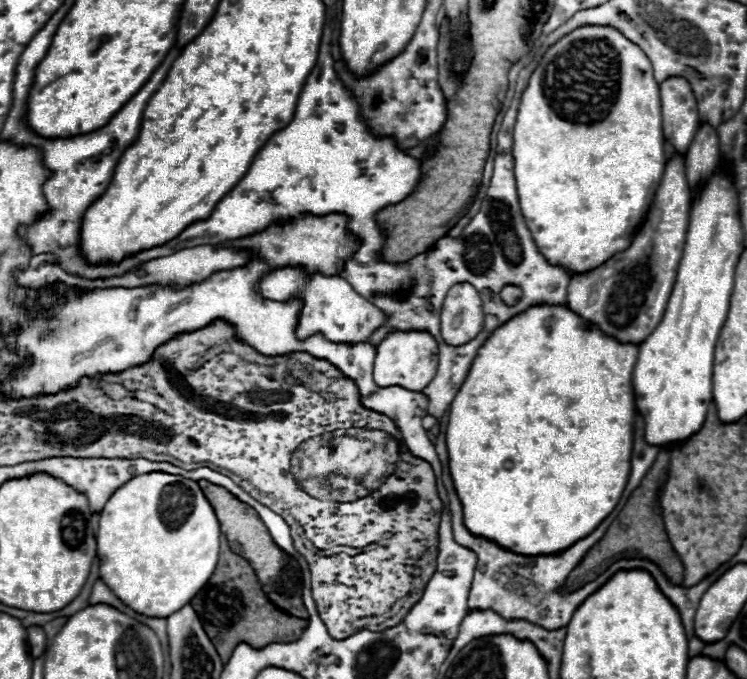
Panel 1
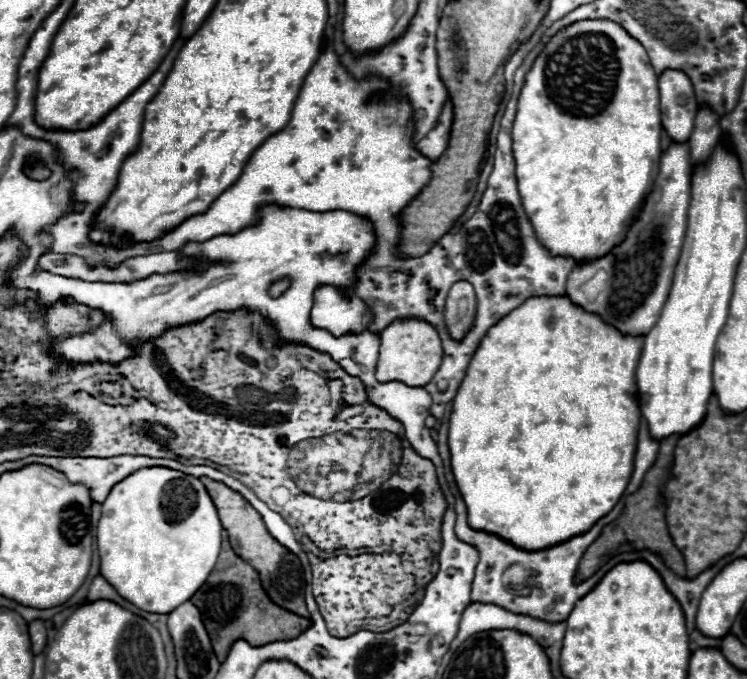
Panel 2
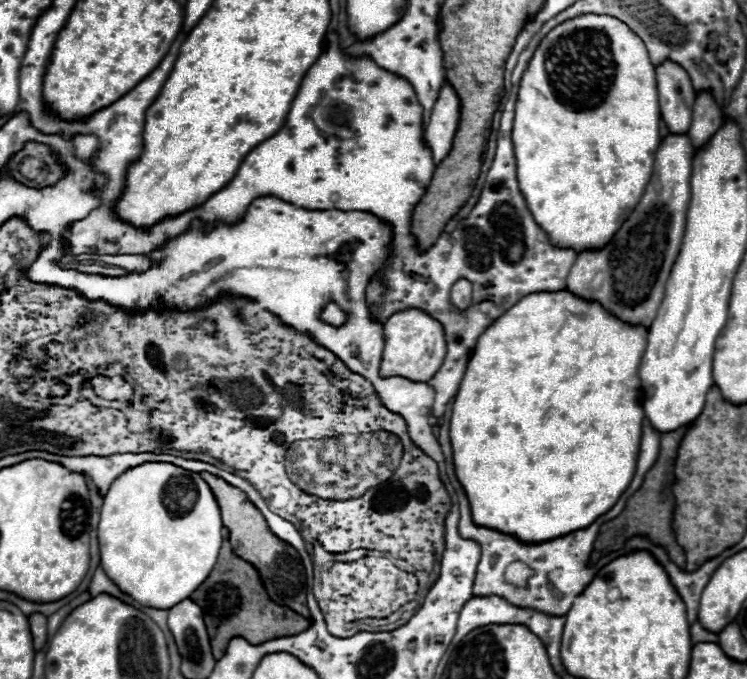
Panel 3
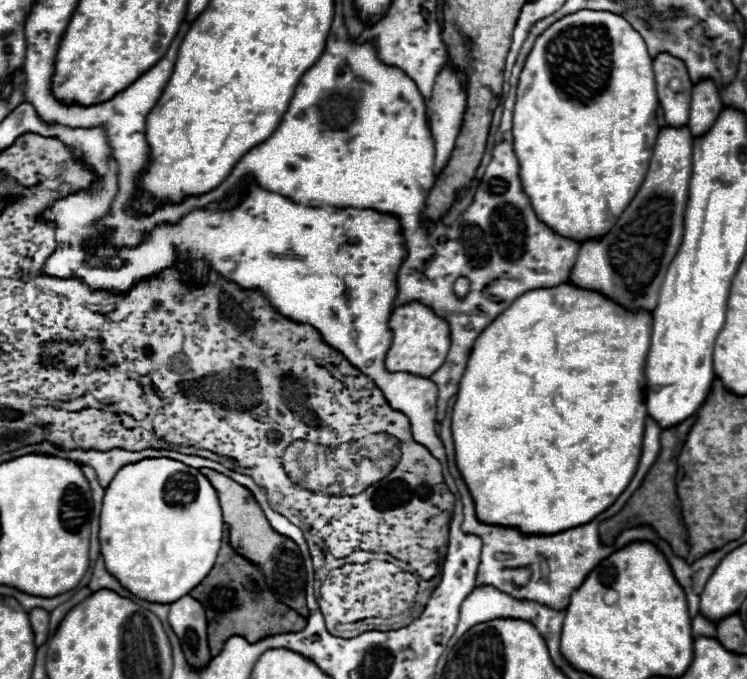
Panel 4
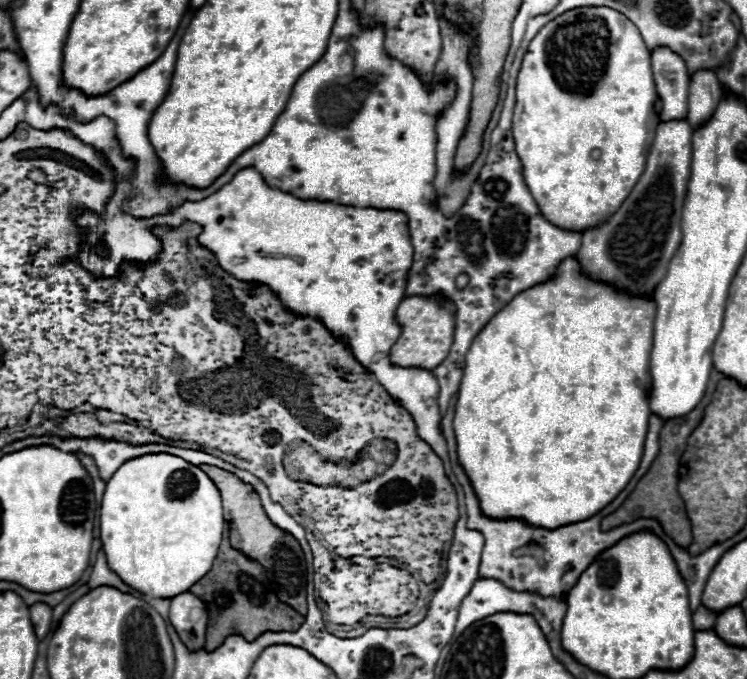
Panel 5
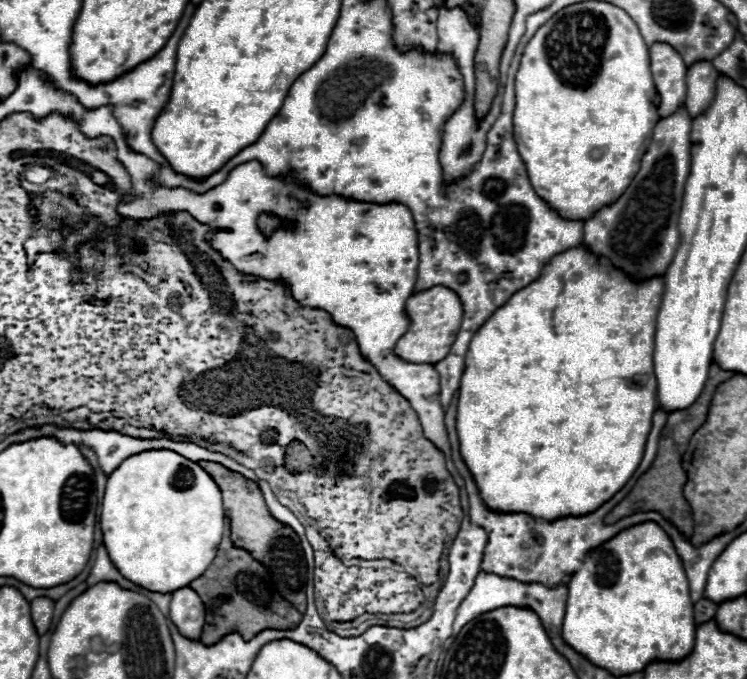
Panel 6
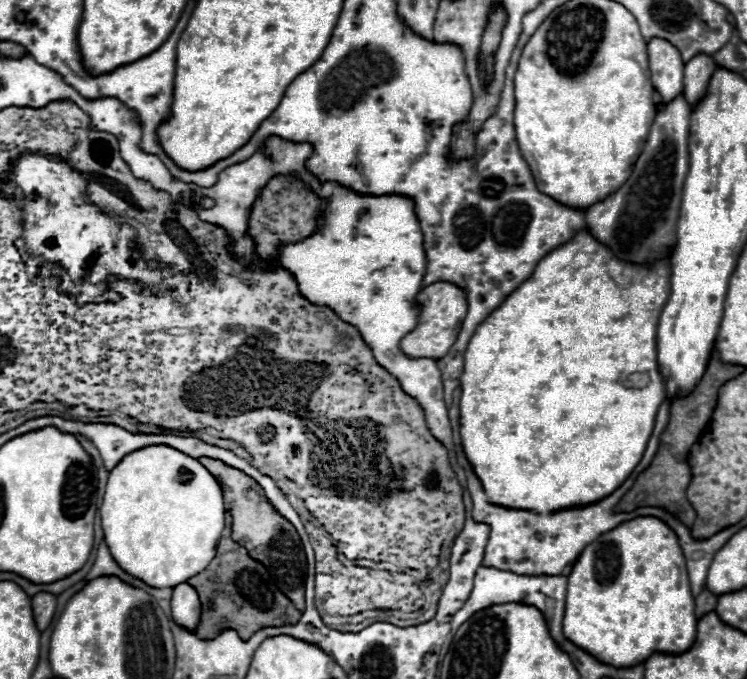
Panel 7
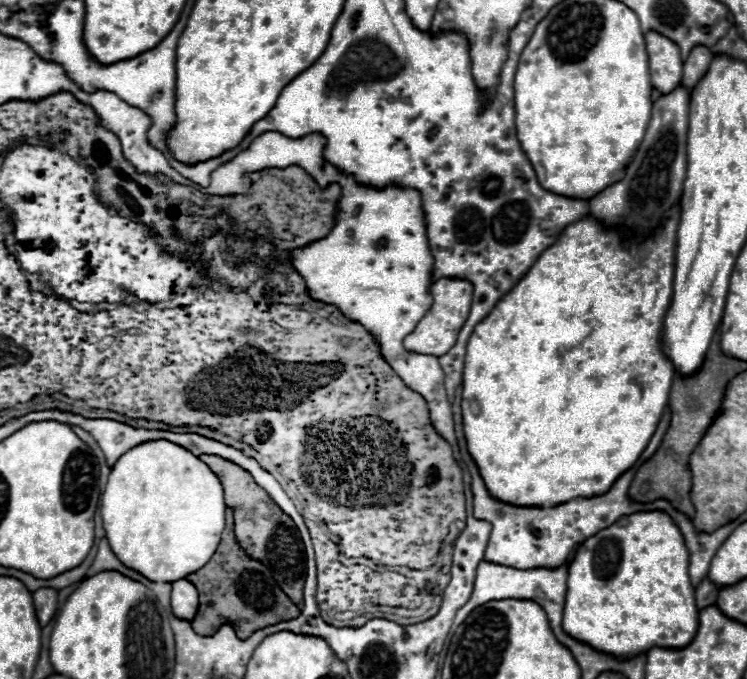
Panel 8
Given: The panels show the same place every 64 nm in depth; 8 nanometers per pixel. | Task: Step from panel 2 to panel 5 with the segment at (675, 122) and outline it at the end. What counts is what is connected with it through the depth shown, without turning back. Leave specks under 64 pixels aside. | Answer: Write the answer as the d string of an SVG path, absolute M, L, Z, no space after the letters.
M654 48L650 56L656 90L662 100L660 120L686 118L690 74L684 60L676 52L670 52L670 48Z

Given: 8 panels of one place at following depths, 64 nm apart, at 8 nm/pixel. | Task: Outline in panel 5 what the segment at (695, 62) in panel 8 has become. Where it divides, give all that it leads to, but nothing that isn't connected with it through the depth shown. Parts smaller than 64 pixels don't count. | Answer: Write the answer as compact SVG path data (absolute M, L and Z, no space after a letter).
M698 70L690 76L688 88L688 122L696 128L712 116L718 100L722 96L720 80L712 70Z

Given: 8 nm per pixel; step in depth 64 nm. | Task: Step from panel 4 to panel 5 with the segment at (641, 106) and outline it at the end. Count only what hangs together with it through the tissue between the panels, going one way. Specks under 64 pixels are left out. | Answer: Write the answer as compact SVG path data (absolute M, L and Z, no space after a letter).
M582 6L582 8L574 8L574 10L568 10L560 16L556 16L538 32L538 36L530 42L528 52L524 54L524 60L522 60L522 68L518 72L514 126L512 128L514 128L516 152L518 152L518 156L522 160L522 168L524 168L524 180L528 182L528 190L536 196L536 202L540 204L540 208L544 208L544 216L548 216L548 220L552 220L554 224L560 224L560 228L588 228L592 224L598 224L600 220L606 220L610 216L610 212L614 212L614 208L626 200L628 192L632 190L632 186L636 184L640 174L644 172L646 154L654 140L656 124L660 122L658 114L654 110L656 98L658 98L658 94L656 94L652 66L650 66L650 50L646 48L636 26L622 12L612 10L608 6L604 6L604 8L602 6Z

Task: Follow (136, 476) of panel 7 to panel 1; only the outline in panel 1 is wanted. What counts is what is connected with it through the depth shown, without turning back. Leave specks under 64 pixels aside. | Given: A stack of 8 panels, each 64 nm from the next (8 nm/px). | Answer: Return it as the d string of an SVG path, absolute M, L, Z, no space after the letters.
M148 472L128 480L108 498L100 512L96 544L104 584L132 610L152 618L168 618L188 604L212 576L220 552L220 522L198 482L178 474Z

